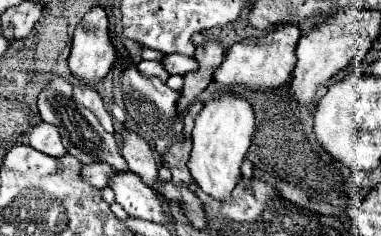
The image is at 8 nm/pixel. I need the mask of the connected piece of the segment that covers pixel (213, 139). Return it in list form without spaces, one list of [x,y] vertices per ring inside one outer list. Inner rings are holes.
[[[220,94],[218,98],[210,100],[204,110],[196,116],[196,126],[192,130],[194,148],[188,168],[200,190],[204,190],[216,200],[230,198],[230,192],[238,184],[240,166],[252,140],[254,122],[256,118],[252,104],[240,94]]]

